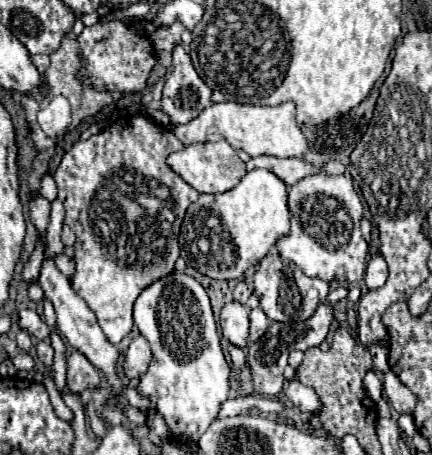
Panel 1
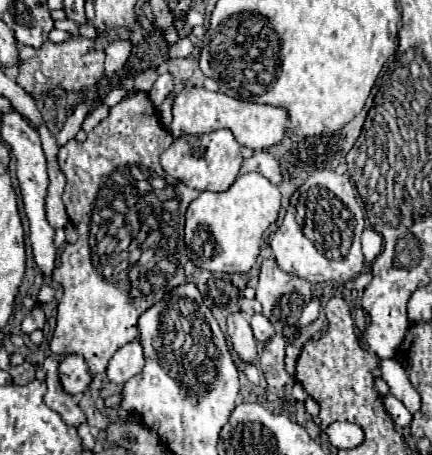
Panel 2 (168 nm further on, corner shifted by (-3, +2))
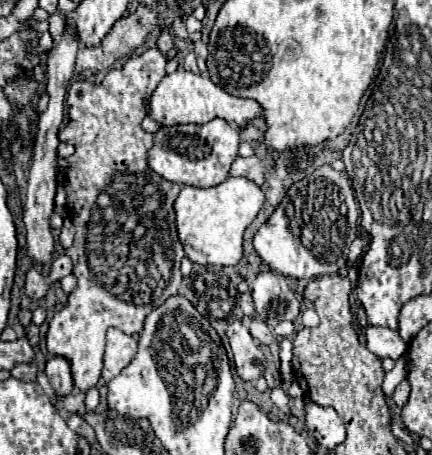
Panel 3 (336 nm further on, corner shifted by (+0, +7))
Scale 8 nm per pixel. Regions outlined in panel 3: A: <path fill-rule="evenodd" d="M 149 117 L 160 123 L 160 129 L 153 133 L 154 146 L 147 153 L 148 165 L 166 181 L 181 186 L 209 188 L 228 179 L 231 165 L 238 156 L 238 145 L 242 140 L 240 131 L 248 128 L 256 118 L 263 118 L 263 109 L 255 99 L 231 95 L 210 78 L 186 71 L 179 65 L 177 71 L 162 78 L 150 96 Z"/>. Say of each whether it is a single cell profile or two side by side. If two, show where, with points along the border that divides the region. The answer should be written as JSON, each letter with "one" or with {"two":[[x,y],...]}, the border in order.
{"A":{"two":[[160,126],[182,123],[202,124],[212,118],[219,117],[234,124],[240,130]]}}

